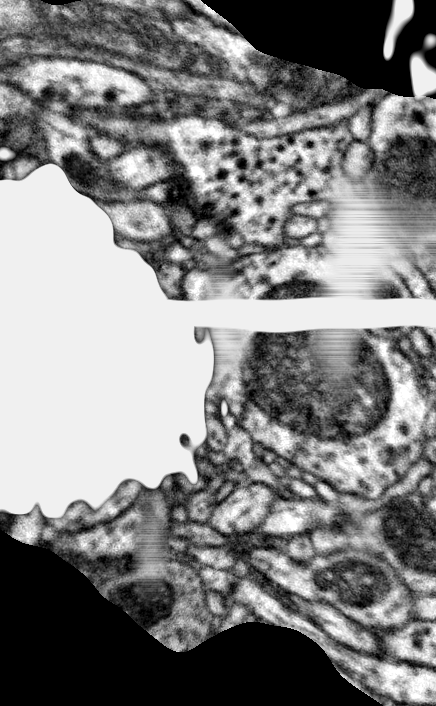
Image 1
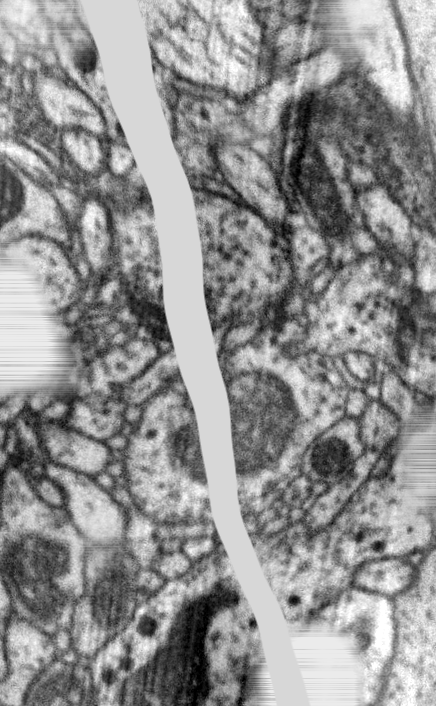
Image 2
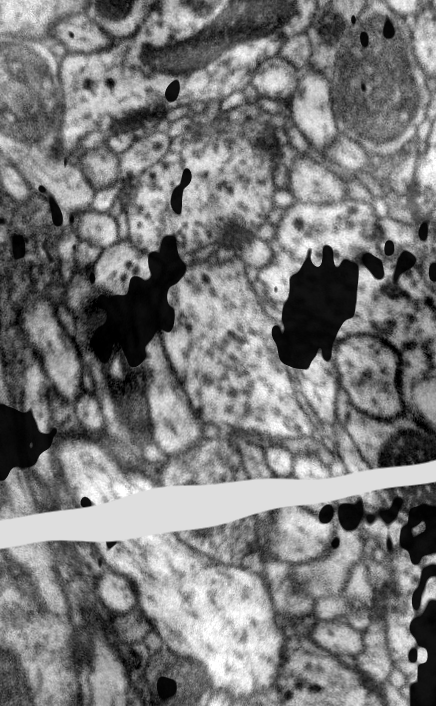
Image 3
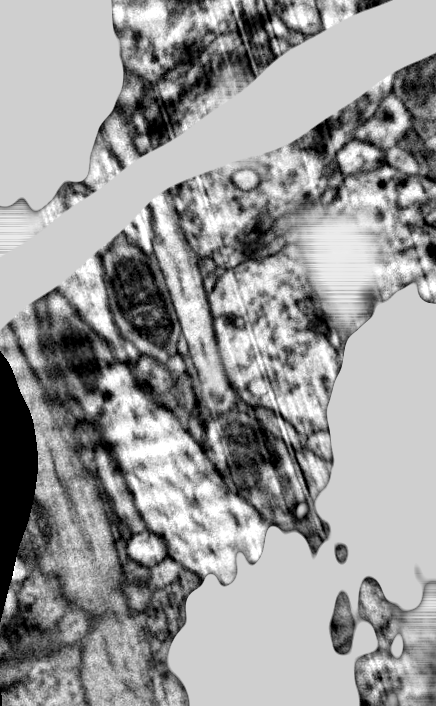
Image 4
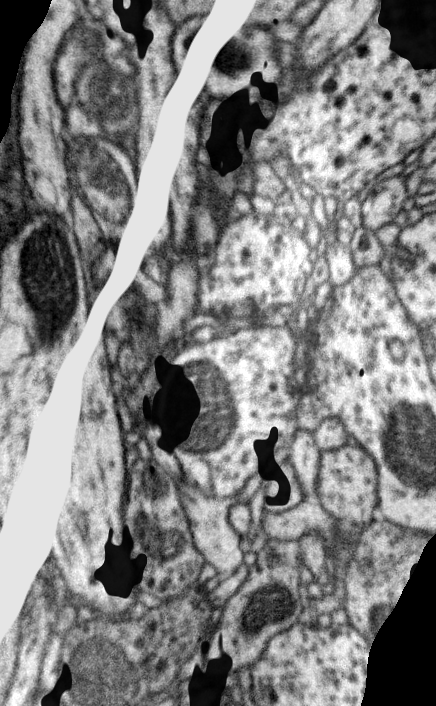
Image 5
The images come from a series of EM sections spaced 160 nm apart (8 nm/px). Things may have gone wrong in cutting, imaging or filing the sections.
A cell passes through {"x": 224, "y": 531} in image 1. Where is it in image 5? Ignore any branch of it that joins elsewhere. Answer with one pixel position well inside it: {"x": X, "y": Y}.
{"x": 342, "y": 267}

